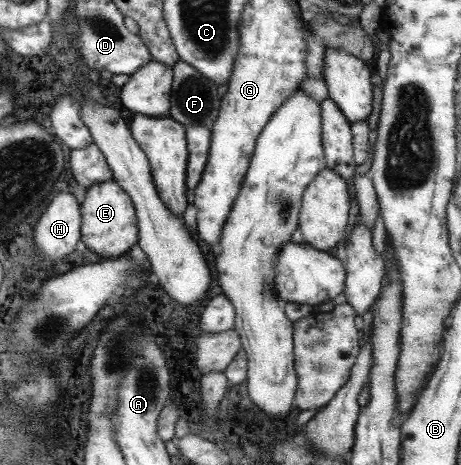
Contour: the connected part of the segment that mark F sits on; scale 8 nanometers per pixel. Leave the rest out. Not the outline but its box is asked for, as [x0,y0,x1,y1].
[169,60,222,129]

